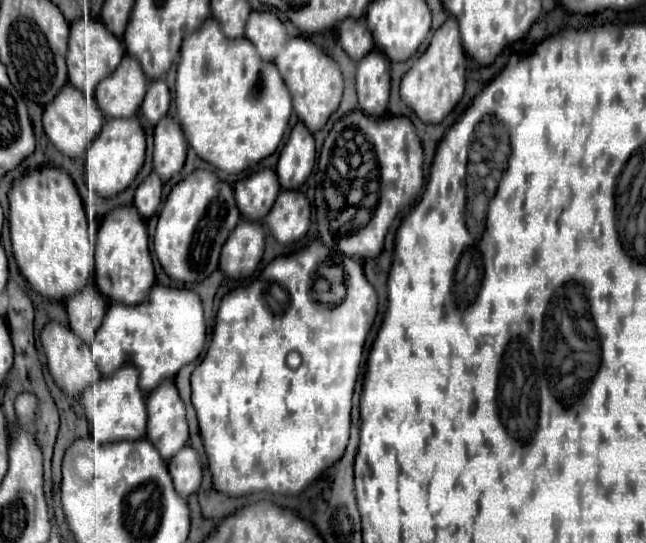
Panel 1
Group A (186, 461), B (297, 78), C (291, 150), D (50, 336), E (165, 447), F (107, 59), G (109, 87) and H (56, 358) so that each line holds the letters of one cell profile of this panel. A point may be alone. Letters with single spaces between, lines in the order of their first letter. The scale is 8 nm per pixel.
A
B
C
D H
E
F
G

